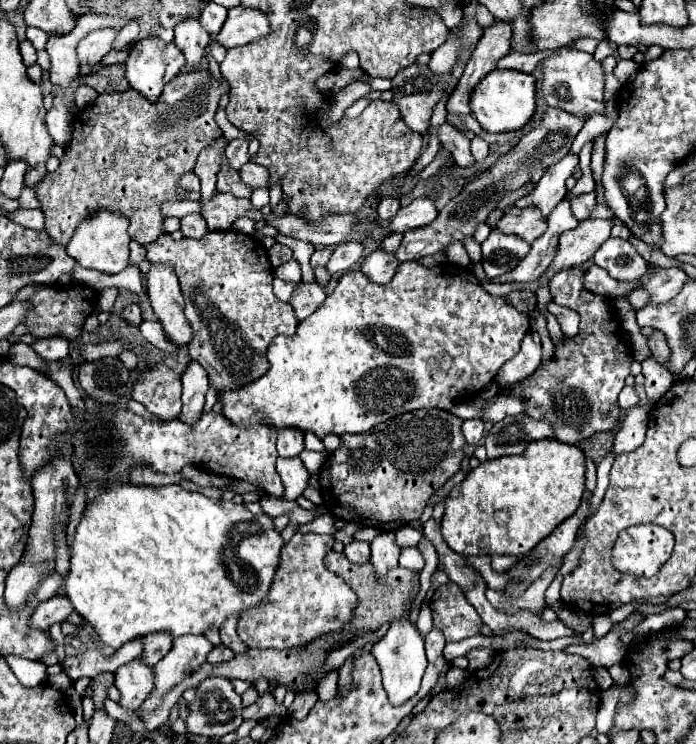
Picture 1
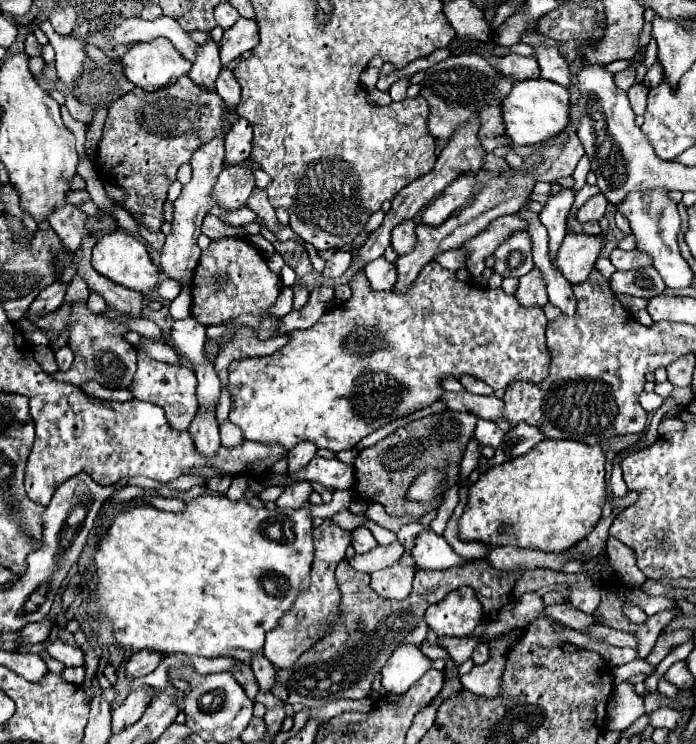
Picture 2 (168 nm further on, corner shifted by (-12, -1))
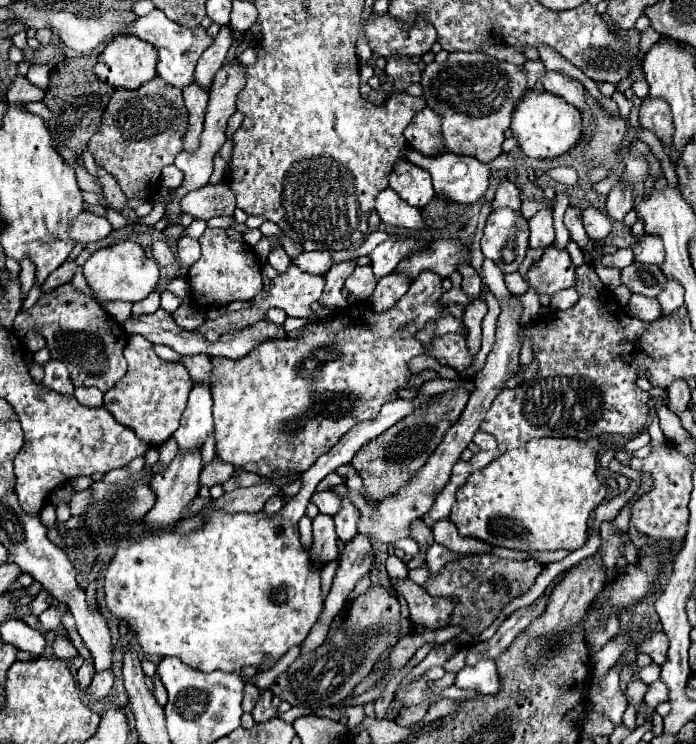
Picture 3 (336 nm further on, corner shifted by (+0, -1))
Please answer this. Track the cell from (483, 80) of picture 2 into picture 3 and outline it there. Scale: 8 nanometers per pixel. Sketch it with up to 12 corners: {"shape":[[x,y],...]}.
{"shape":[[452,52],[422,72],[454,154],[492,162],[522,66]]}

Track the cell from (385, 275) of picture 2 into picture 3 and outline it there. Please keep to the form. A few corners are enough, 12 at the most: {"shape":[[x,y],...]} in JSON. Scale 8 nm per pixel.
{"shape":[[356,266],[344,282],[348,294],[370,298],[376,278],[370,266]]}

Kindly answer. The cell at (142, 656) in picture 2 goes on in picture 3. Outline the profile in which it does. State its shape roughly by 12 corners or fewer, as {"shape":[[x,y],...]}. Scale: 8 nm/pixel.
{"shape":[[112,670],[96,674],[88,698],[100,702],[114,684]]}

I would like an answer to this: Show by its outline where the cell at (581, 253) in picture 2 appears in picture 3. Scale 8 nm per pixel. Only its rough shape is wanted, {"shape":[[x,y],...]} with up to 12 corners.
{"shape":[[548,246],[526,272],[538,294],[552,296],[576,284],[566,250]]}

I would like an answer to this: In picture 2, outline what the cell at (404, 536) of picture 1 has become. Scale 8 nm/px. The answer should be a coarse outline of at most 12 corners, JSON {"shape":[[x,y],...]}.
{"shape":[[400,542],[376,546],[348,562],[366,566],[366,572],[382,570],[404,554]]}

